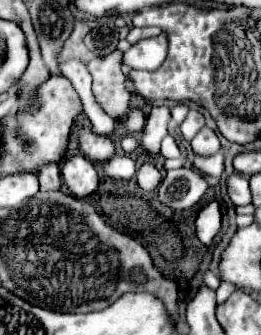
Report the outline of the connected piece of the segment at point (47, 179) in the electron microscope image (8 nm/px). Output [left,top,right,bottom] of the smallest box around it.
[39,164,61,192]

